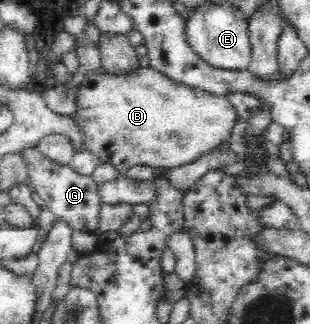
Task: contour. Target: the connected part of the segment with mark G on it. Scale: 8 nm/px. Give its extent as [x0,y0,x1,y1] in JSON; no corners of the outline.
[20,147,102,239]

